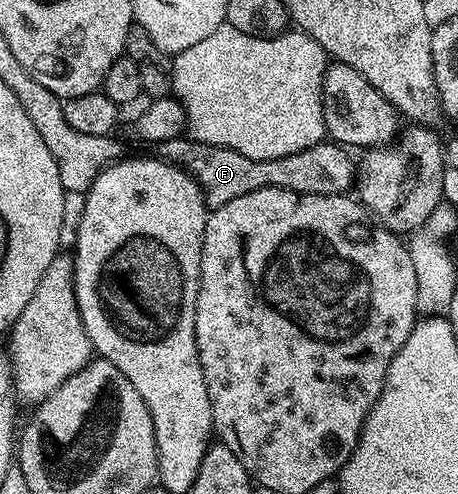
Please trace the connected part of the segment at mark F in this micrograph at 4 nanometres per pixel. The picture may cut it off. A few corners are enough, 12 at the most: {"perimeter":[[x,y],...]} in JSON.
{"perimeter":[[188,135],[156,156],[191,175],[212,211],[260,189],[348,194],[355,157],[326,139],[247,159]]}

